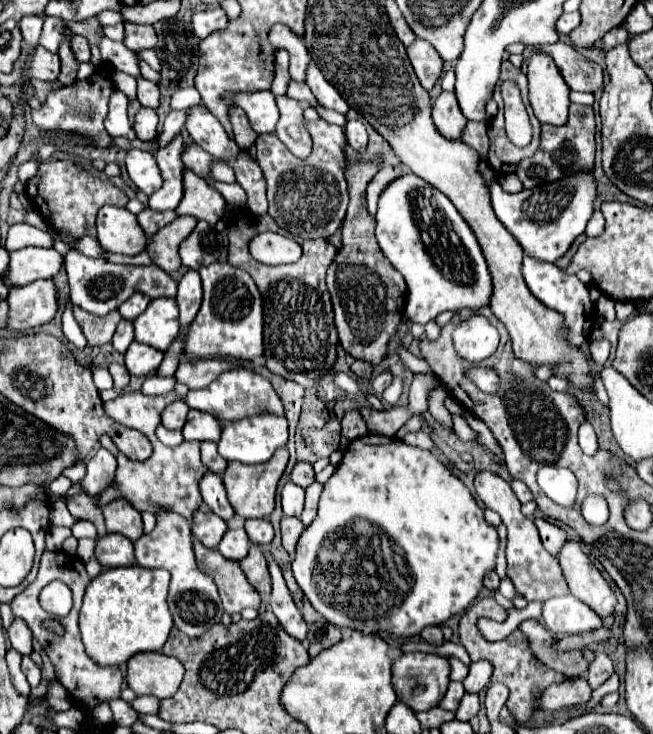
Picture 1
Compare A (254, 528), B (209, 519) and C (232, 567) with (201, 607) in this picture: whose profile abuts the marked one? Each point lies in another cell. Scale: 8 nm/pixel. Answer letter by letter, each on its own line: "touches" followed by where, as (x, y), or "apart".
A: apart
B: touches (190, 527)
C: touches (207, 574)

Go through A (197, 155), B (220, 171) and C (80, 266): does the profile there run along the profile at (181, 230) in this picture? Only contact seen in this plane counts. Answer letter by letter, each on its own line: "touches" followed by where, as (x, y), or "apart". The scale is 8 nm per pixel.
A: apart
B: apart
C: touches (160, 267)

